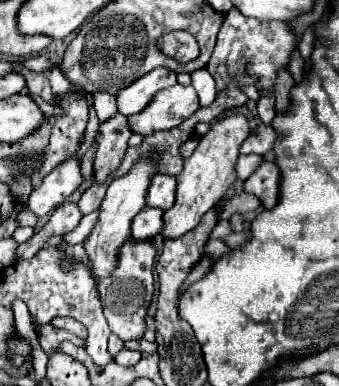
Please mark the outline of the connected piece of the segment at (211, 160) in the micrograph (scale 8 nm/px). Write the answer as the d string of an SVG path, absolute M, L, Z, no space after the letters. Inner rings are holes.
M234 114L226 116L212 124L210 132L204 134L194 150L194 154L184 162L184 170L176 176L176 202L170 210L164 212L164 228L160 236L164 240L176 240L184 236L188 230L194 230L200 224L200 218L216 204L222 202L228 188L236 180L236 160L240 156L240 146L248 138L248 122L244 116Z

